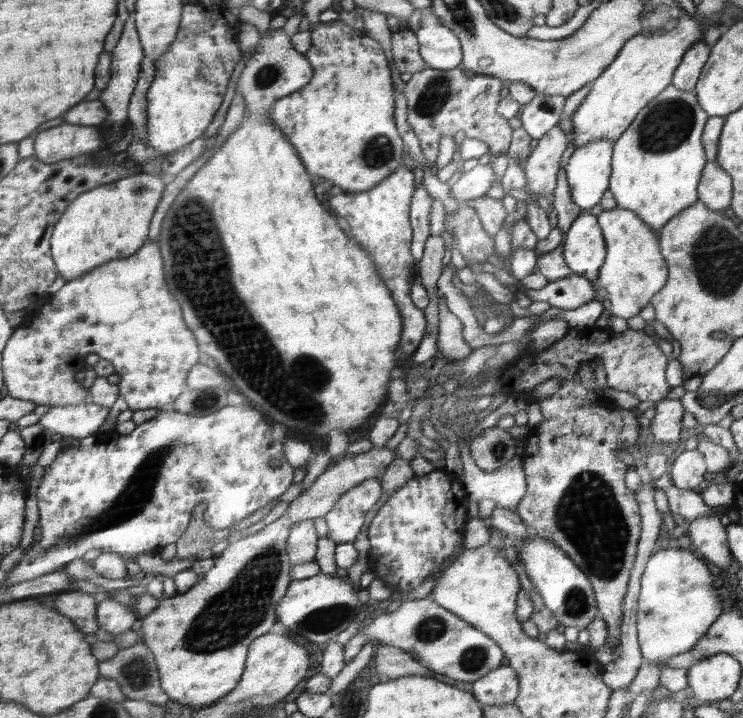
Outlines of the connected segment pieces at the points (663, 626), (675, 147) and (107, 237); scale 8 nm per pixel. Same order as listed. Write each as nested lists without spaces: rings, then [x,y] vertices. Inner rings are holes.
[[[676,546],[667,550],[652,553],[642,571],[641,588],[635,615],[638,629],[638,644],[642,656],[647,660],[665,662],[666,659],[692,650],[700,638],[706,634],[710,625],[722,614],[722,604],[712,588],[712,574],[708,566],[696,560],[688,550],[676,550]]]
[[[665,89],[614,142],[609,180],[617,206],[637,213],[654,231],[662,230],[670,219],[699,202],[699,184],[708,164],[701,138],[709,113],[701,107],[694,90]]]
[[[140,172],[80,195],[60,219],[53,234],[53,255],[61,276],[71,281],[109,262],[137,254],[148,240],[148,226],[166,182],[160,175]]]

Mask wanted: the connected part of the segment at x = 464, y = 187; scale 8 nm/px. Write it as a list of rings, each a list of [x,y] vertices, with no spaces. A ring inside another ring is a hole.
[[[478,163],[472,170],[458,175],[460,179],[451,186],[450,197],[458,203],[485,196],[495,181],[490,163]]]

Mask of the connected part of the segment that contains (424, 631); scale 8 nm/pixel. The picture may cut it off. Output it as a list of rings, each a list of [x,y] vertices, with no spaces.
[[[432,596],[397,605],[397,610],[381,614],[374,620],[367,620],[362,631],[353,632],[350,641],[344,645],[343,655],[346,663],[352,662],[369,638],[376,638],[385,645],[401,648],[429,670],[445,674],[462,683],[473,684],[501,666],[504,650],[497,641],[482,632],[482,629],[446,610]]]

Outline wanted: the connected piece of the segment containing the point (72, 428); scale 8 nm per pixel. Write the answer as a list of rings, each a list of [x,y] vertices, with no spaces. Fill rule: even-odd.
[[[89,402],[88,404],[56,406],[41,417],[40,424],[64,437],[74,437],[74,443],[88,439],[106,424],[112,408]]]

